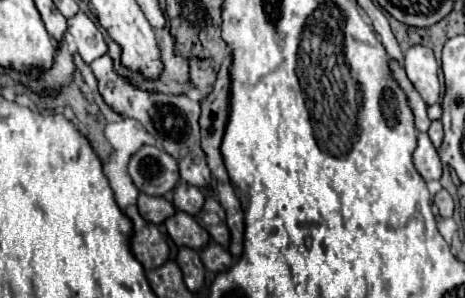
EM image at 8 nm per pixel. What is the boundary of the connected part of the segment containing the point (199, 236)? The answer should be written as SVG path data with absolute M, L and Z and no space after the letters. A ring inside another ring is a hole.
M175 212L169 216L165 220L165 228L177 246L201 250L211 240L211 236L197 224L197 220L185 212Z

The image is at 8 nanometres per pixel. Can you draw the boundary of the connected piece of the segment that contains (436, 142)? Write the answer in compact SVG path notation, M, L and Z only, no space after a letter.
M433 120L433 122L431 122L429 138L431 138L431 142L433 142L433 146L435 146L435 148L439 148L439 146L441 146L441 140L443 140L443 126L441 126L441 122L439 122L439 120Z

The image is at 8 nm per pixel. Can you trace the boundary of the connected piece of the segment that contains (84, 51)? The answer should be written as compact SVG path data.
M79 12L73 18L69 18L67 20L67 30L75 36L75 42L77 42L77 48L79 48L79 56L87 64L91 64L93 60L97 60L103 54L107 54L107 44L103 40L103 34L89 20L87 14Z

